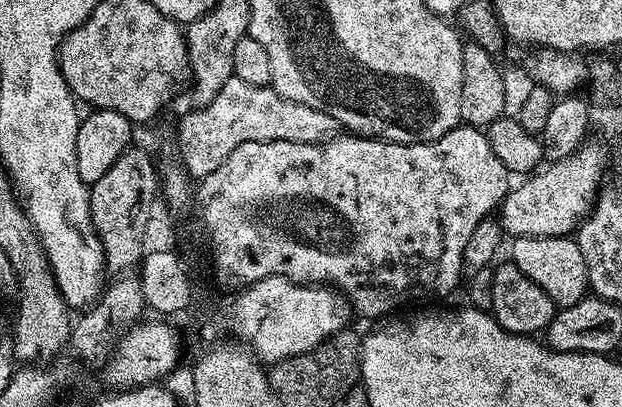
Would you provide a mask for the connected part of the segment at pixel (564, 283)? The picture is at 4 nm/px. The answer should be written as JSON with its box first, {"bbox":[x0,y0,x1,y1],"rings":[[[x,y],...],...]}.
{"bbox":[509,236,588,308],"rings":[[[515,236],[509,259],[521,272],[528,274],[558,308],[567,308],[588,295],[588,266],[584,266],[584,254],[580,254],[577,239],[570,236]]]}

